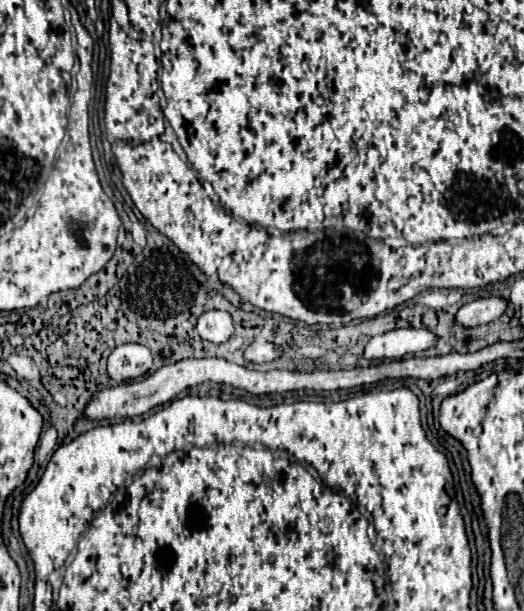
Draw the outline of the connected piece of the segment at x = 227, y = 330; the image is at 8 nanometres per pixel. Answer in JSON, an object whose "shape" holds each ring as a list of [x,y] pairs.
{"shape":[[[211,310],[211,312],[201,314],[197,322],[197,332],[207,342],[213,342],[213,344],[227,342],[233,334],[233,322],[231,322],[229,312]]]}

